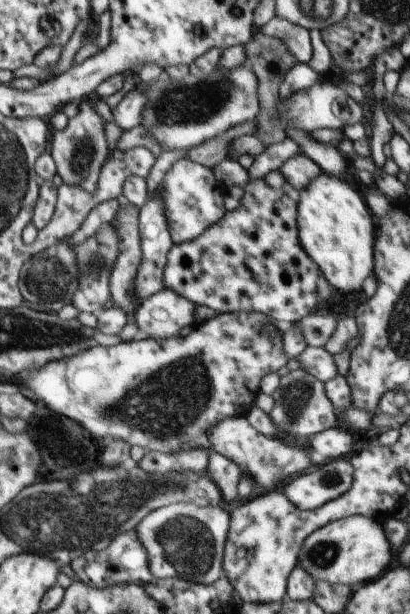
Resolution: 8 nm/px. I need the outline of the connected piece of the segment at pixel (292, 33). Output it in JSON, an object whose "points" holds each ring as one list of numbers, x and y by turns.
{"points":[[274,16,263,27,253,28,259,35,266,34,279,39,300,64,307,64,313,54,309,29]]}

